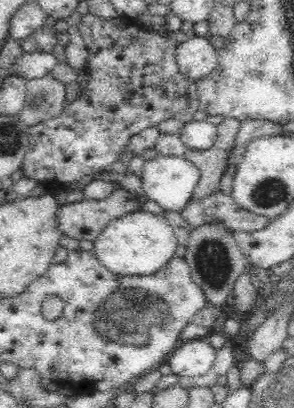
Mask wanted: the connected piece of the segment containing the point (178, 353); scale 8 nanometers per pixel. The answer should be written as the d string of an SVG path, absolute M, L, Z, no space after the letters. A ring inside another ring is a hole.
M205 337L181 342L169 355L173 374L185 377L205 375L216 361L216 349Z

